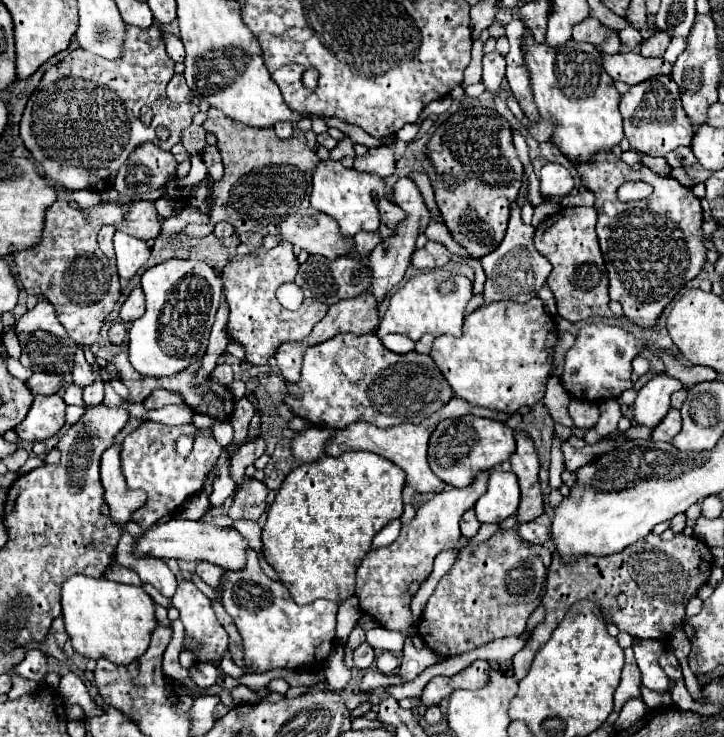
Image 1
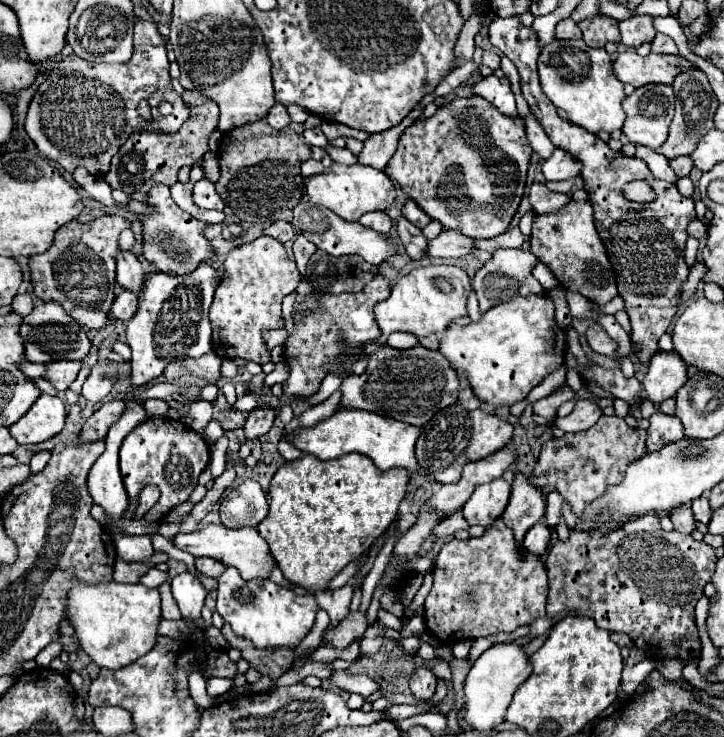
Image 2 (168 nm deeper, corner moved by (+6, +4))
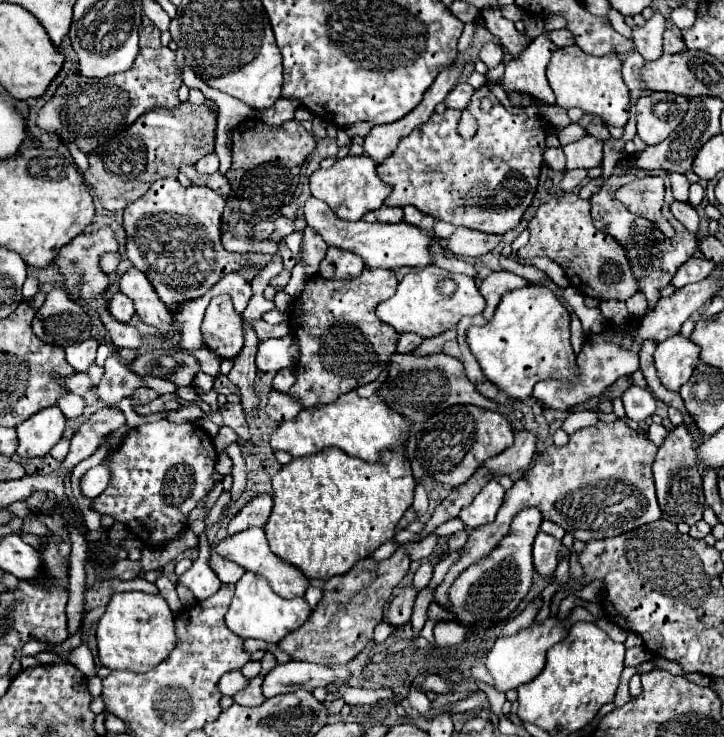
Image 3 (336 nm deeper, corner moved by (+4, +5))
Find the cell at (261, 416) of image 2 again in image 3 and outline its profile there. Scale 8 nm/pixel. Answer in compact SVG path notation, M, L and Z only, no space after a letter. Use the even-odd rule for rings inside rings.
M272 390L270 398L268 398L268 406L264 412L276 422L284 422L284 420L296 418L296 414L300 410L302 410L302 404L298 402L298 398L288 396L284 392L278 392L278 390Z

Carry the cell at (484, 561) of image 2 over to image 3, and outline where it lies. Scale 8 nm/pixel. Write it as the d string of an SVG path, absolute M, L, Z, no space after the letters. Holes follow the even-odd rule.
M624 420L612 424L596 422L594 426L582 428L570 436L570 442L562 448L546 446L538 456L534 466L506 490L504 506L500 508L492 524L484 524L470 532L468 544L460 560L450 568L444 582L436 588L436 602L448 608L448 588L450 584L474 562L490 554L496 544L508 534L512 518L528 508L536 506L543 520L556 522L580 542L604 540L644 524L650 524L662 516L652 478L652 462L656 458L658 446L648 440L642 432L632 430Z

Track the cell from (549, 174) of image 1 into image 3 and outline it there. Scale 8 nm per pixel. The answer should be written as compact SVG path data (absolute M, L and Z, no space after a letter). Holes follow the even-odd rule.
M586 134L582 140L572 142L568 146L564 146L564 154L566 154L566 170L574 170L574 168L594 168L602 164L602 146L604 142Z

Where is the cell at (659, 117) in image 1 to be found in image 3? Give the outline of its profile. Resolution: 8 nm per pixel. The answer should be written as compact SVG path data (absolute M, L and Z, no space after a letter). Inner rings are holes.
M652 92L650 96L642 96L636 104L638 136L648 146L660 144L662 140L666 140L678 128L678 124L684 120L686 110L688 110L688 98L686 96L676 96L676 94L668 94L668 92Z

